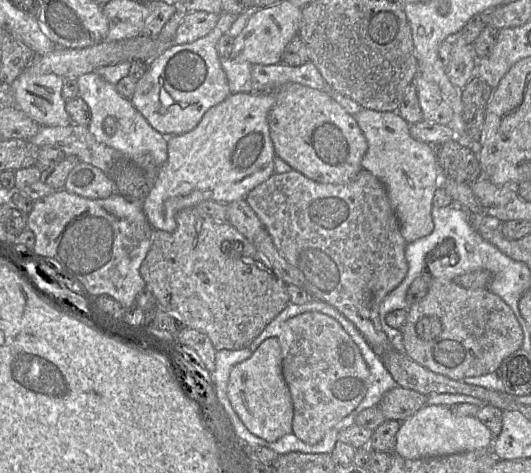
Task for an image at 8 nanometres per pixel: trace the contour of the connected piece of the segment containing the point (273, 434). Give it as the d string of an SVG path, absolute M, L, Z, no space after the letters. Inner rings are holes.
M275 337L264 340L252 356L235 365L229 375L227 394L232 408L254 435L274 442L293 431L293 402L283 375L282 351Z

